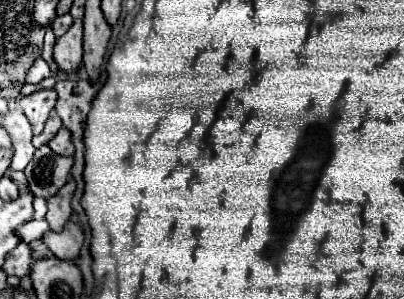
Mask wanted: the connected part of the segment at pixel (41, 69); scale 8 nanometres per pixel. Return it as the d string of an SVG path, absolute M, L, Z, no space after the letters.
M38 57L38 59L34 61L34 65L30 67L28 75L26 75L26 83L38 85L38 83L40 83L42 79L46 79L46 77L50 77L50 69L48 69L46 61L44 61L42 57Z

